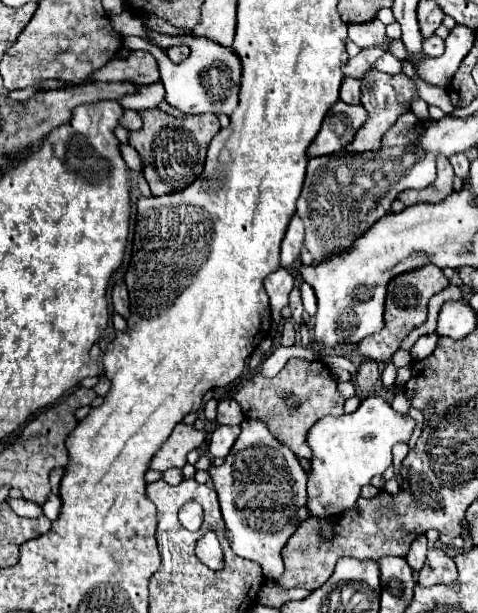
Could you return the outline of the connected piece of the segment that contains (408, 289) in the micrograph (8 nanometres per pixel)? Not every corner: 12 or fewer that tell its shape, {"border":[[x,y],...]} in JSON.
{"border":[[434,263],[388,283],[384,329],[358,343],[376,363],[426,321],[428,301],[448,287]]}

